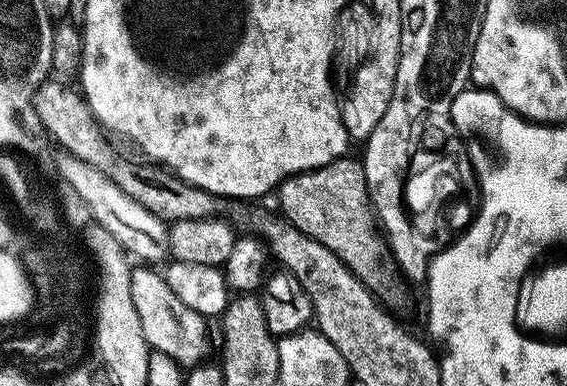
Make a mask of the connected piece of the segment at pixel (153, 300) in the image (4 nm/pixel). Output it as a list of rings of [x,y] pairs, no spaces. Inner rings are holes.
[[[135,265],[131,268],[133,306],[140,317],[145,341],[150,350],[165,353],[181,368],[190,369],[206,356],[203,354],[207,351],[208,320],[201,313],[189,309],[189,305],[185,305],[185,301],[181,301],[181,297],[169,289],[166,278],[155,271],[158,270],[151,265]]]

